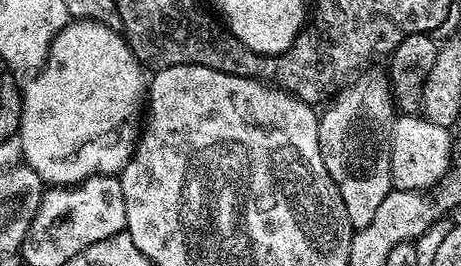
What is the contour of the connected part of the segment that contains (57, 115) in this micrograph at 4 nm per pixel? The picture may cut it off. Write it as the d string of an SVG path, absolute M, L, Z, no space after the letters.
M71 19L52 39L46 61L22 89L19 136L23 162L52 187L76 185L96 174L115 176L130 162L143 126L148 77L119 30L99 21Z

